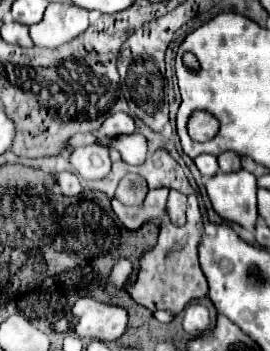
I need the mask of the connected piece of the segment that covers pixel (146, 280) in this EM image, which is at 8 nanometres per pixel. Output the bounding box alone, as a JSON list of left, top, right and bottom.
[127,194,209,314]

